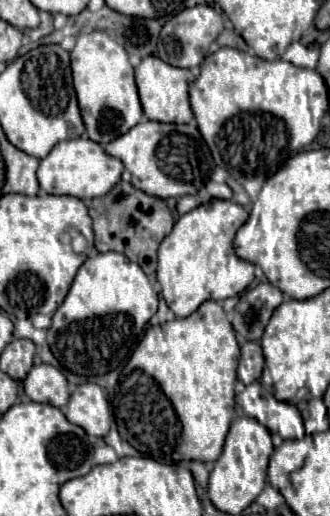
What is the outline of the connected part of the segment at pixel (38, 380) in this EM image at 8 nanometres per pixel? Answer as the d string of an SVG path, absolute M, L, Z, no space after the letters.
M36 364L28 372L24 380L24 390L32 402L50 404L56 408L68 404L70 398L70 388L64 374L58 368L48 364Z

